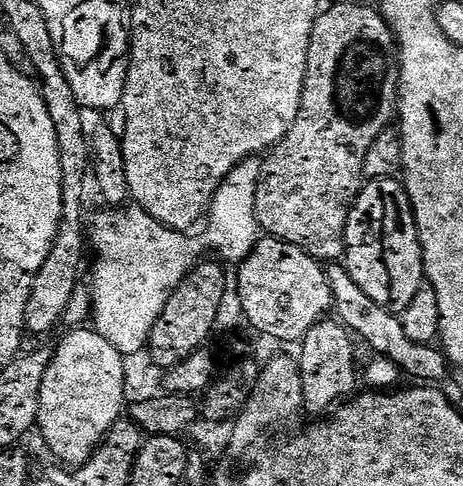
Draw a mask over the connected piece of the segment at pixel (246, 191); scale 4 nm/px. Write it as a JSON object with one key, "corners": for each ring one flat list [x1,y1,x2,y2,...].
{"corners":[[259,155,244,159,217,188,213,196,211,209,224,211,224,216,209,215,208,230,204,231,202,236,209,248,215,252,214,256,223,263,241,263,263,239,264,233,255,220,254,210,257,184,262,179,262,166,263,159]]}

